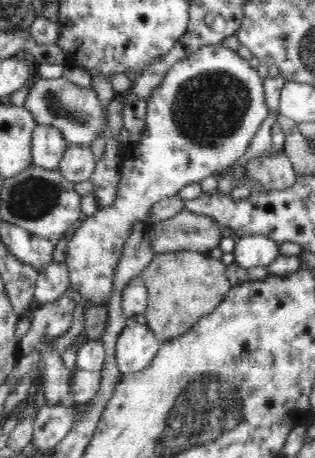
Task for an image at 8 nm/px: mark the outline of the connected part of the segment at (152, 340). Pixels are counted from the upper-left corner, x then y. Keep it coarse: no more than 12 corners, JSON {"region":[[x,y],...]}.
{"region":[[147,324],[115,345],[120,377],[145,372],[161,345]]}

